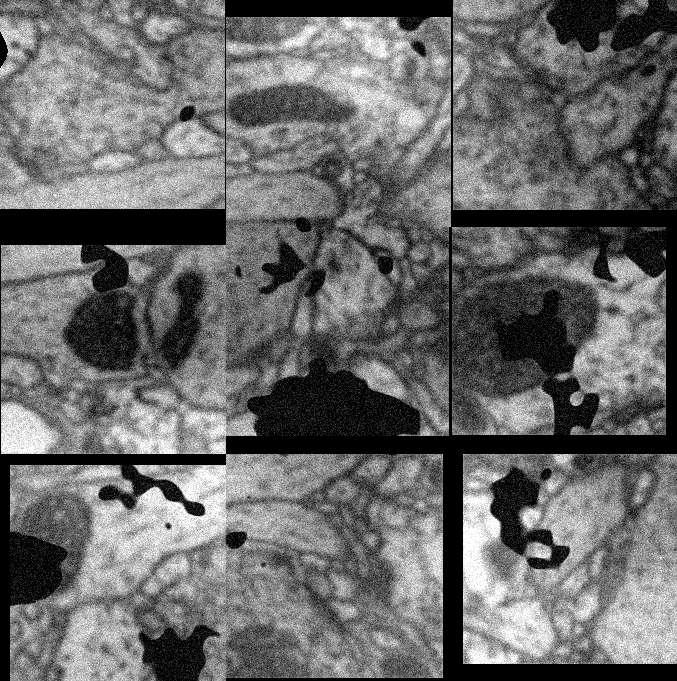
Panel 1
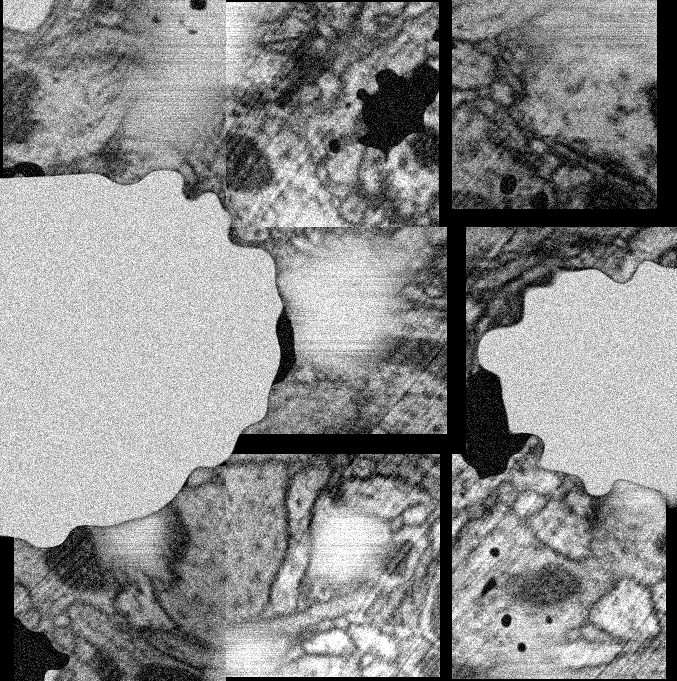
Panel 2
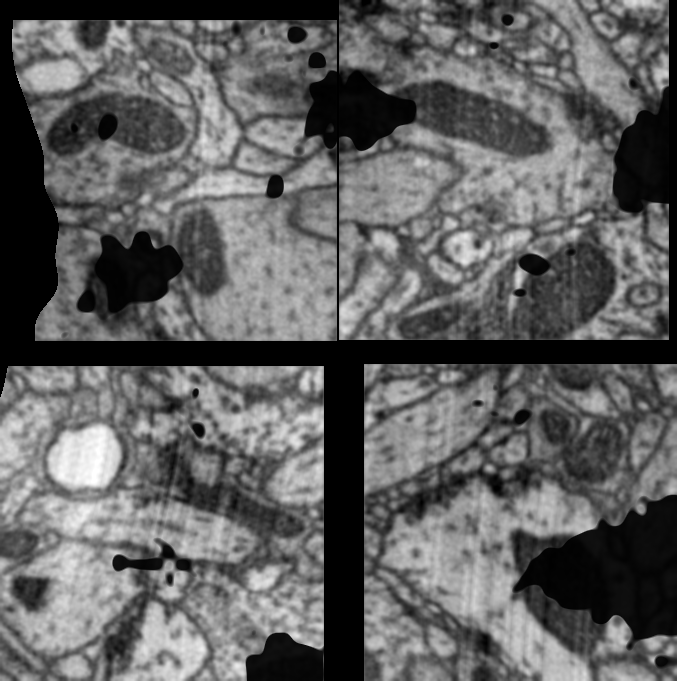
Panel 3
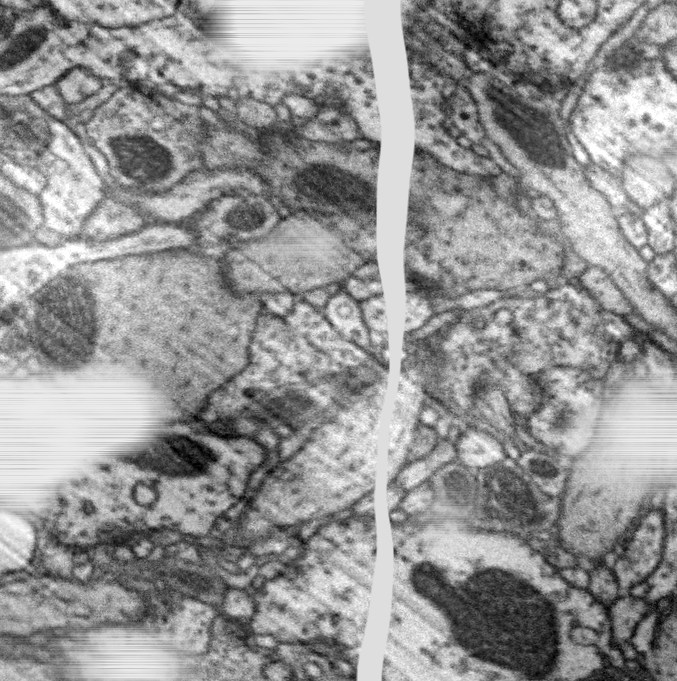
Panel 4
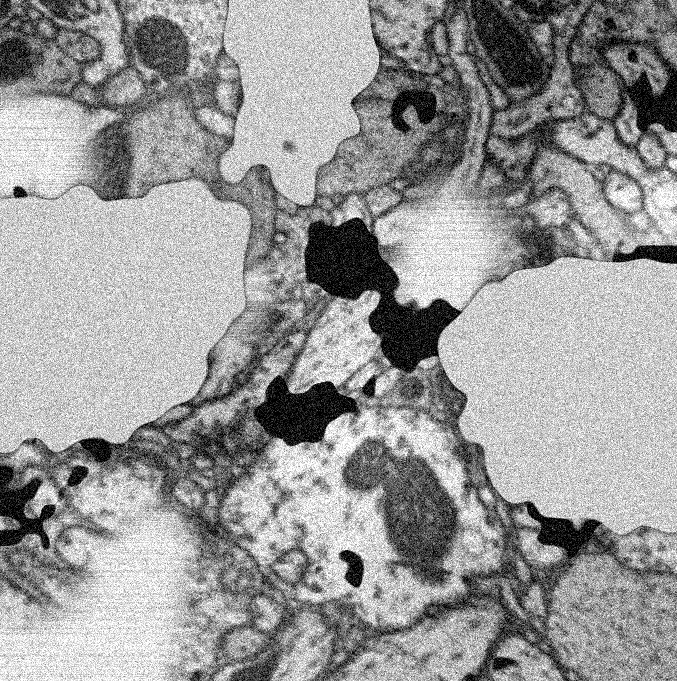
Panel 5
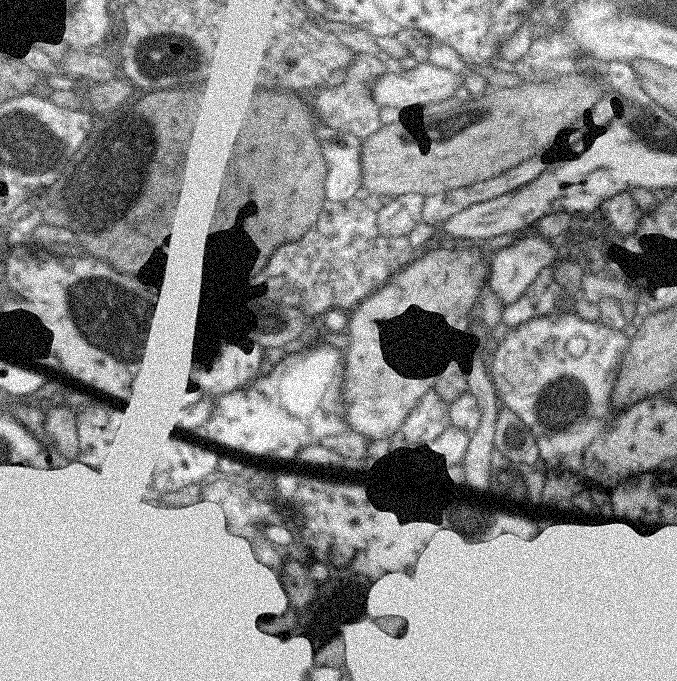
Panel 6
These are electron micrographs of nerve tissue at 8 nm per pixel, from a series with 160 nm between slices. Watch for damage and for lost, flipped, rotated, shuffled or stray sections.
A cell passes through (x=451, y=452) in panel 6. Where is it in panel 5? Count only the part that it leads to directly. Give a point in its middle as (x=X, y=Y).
(x=389, y=380)

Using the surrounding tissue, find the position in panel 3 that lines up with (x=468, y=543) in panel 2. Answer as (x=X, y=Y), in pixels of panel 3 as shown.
(x=91, y=86)

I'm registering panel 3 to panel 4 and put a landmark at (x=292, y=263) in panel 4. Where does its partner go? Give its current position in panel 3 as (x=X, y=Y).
(x=402, y=188)

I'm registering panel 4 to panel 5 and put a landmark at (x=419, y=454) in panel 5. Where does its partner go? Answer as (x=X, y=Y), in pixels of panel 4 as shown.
(x=493, y=566)

